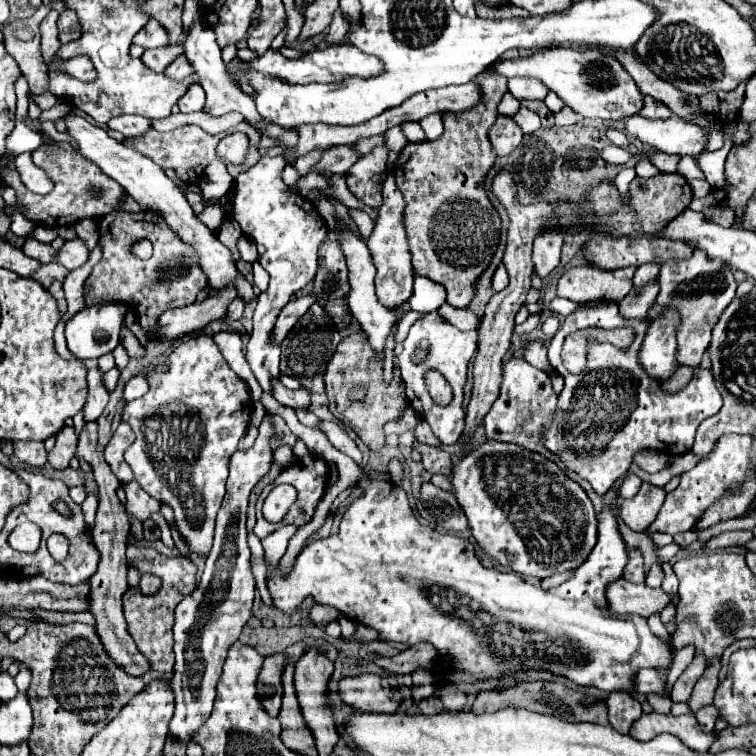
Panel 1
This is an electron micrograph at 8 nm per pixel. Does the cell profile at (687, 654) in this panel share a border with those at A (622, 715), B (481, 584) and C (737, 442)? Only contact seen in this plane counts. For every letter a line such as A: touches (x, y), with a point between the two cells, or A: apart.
A: apart
B: touches (672, 659)
C: apart

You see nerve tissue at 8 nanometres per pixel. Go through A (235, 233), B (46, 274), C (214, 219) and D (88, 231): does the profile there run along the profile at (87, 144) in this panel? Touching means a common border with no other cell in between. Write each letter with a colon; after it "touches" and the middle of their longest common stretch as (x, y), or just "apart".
A: touches (226, 247)
B: apart
C: touches (204, 223)
D: apart

